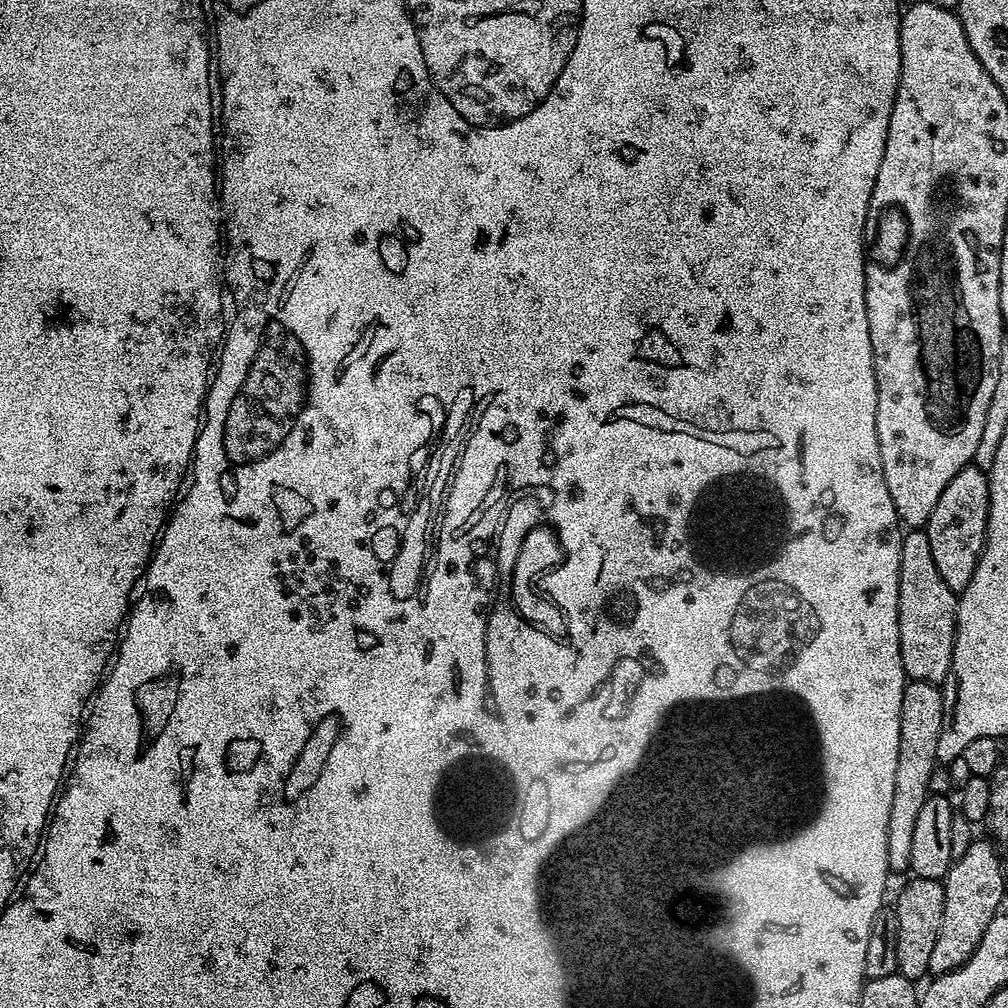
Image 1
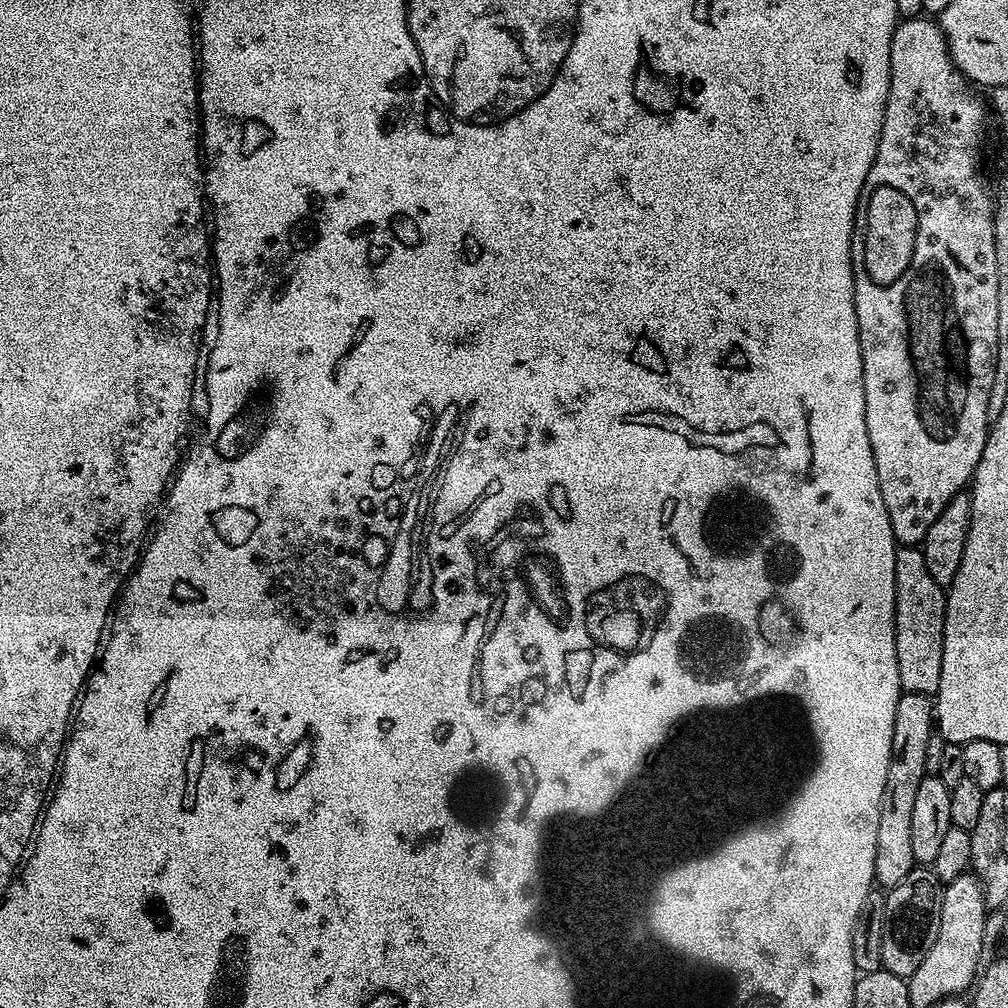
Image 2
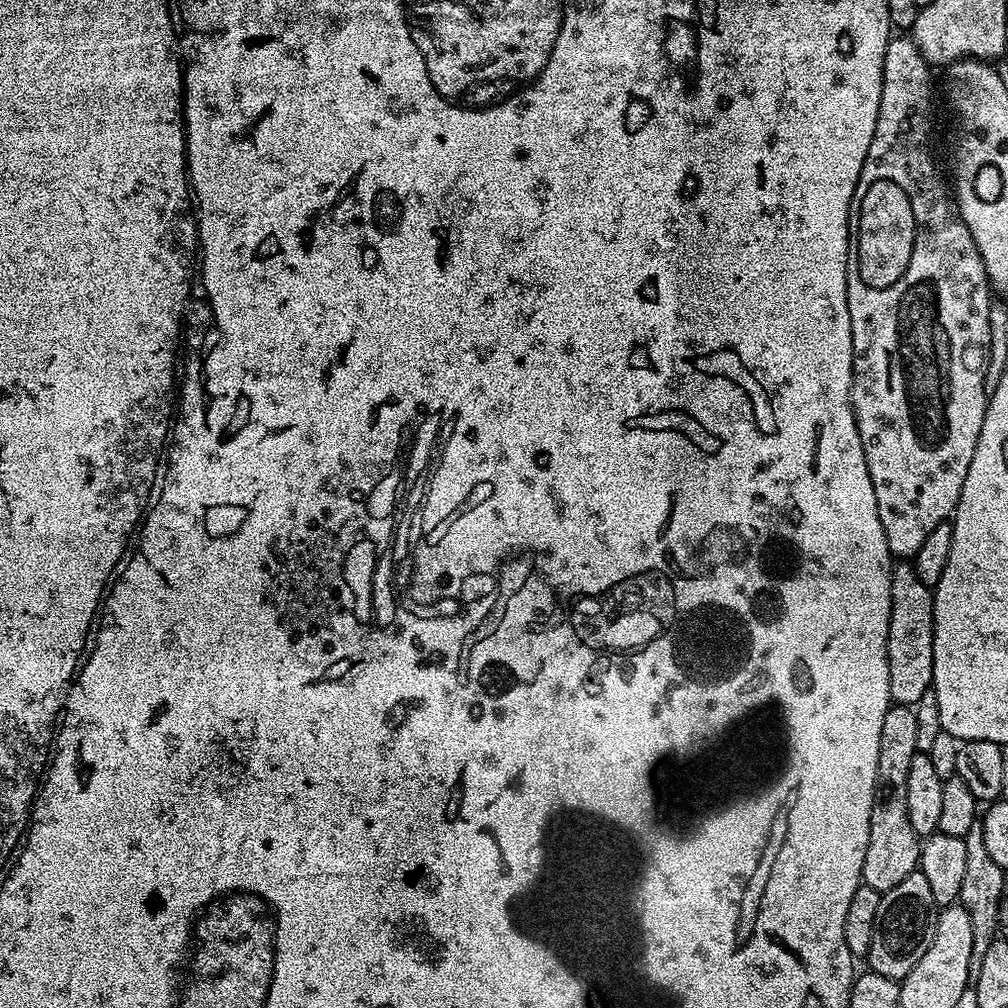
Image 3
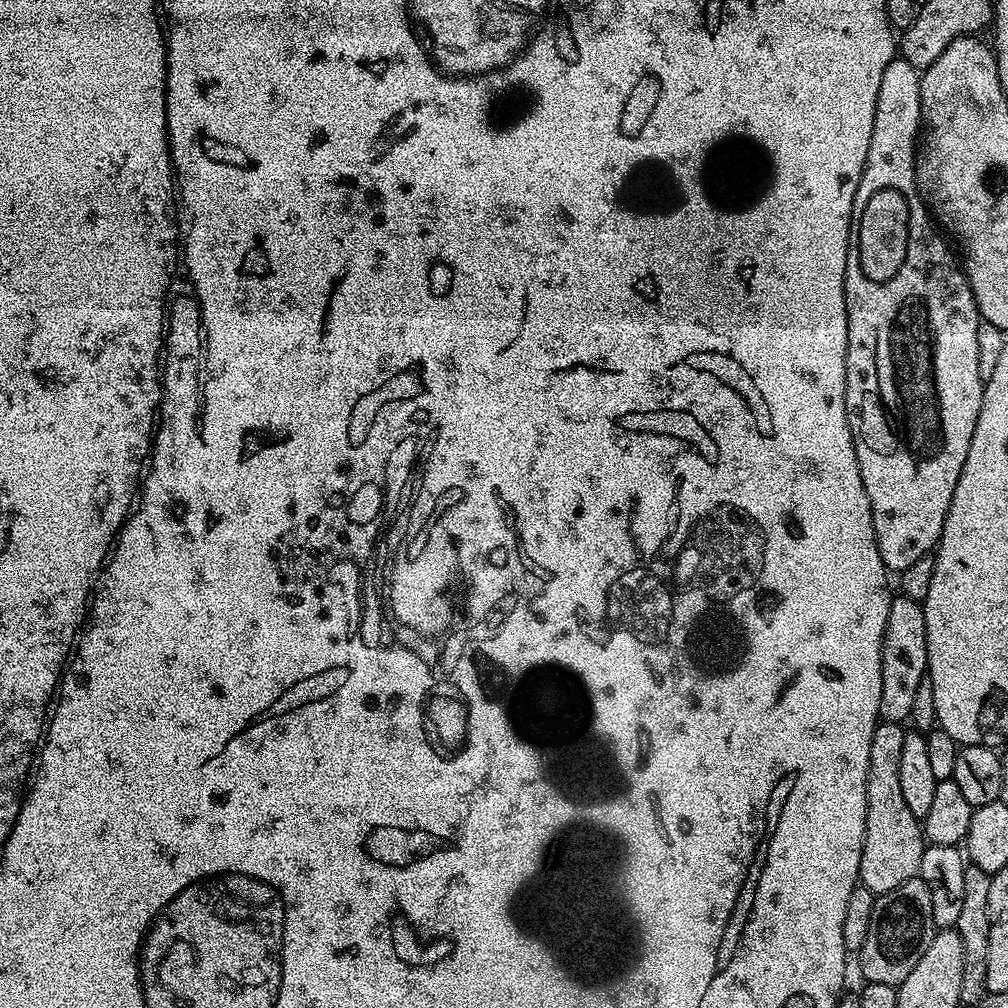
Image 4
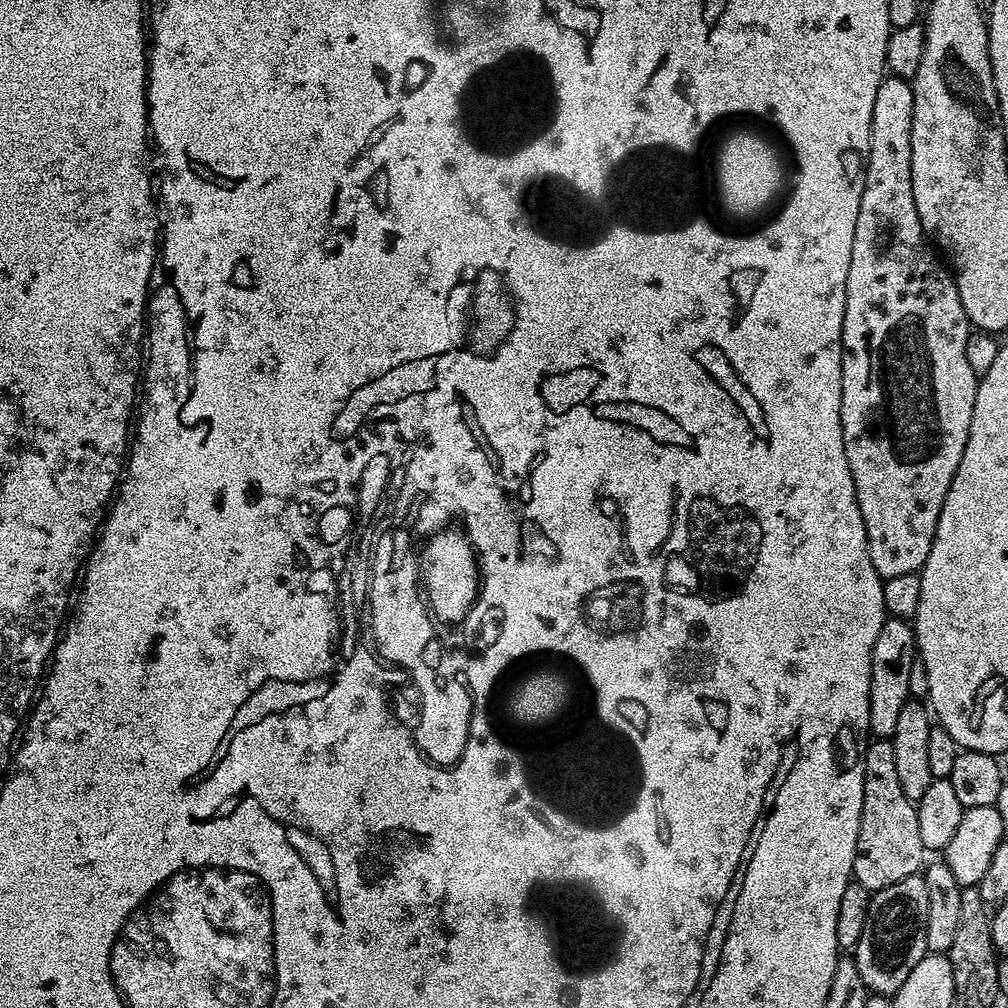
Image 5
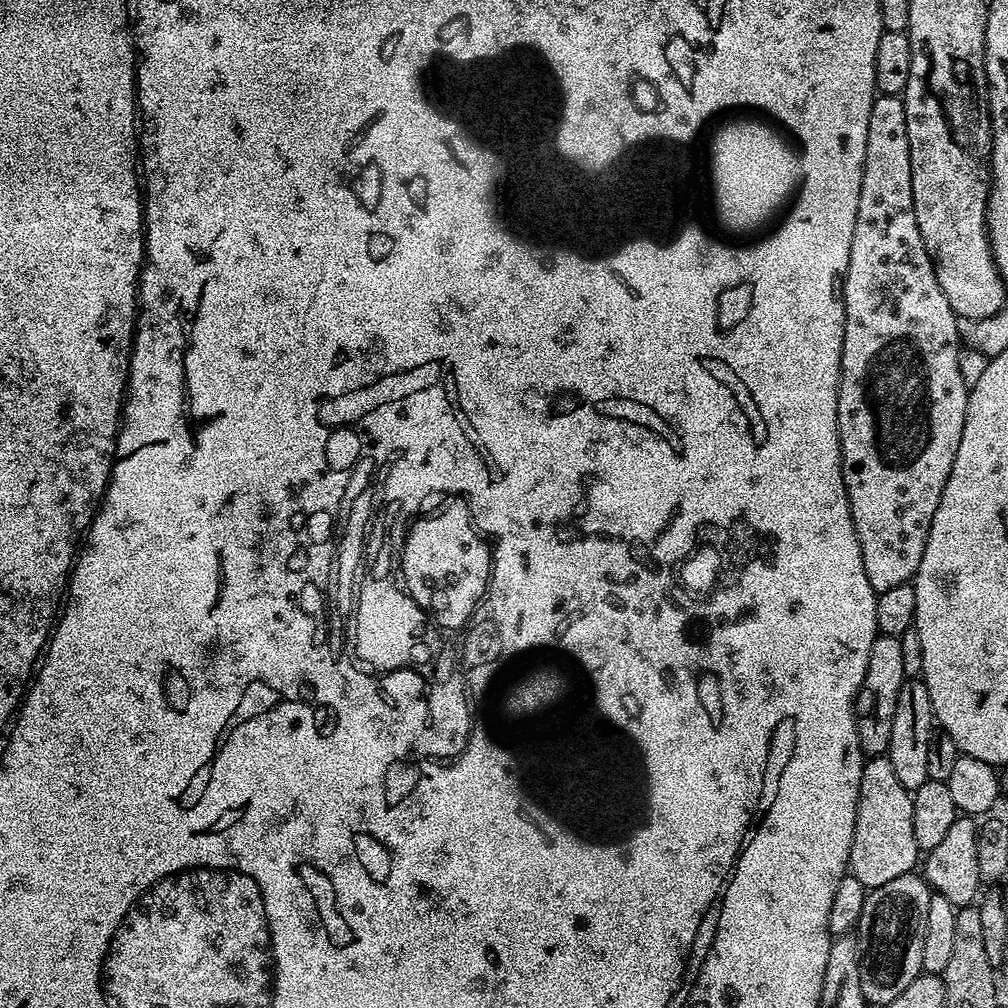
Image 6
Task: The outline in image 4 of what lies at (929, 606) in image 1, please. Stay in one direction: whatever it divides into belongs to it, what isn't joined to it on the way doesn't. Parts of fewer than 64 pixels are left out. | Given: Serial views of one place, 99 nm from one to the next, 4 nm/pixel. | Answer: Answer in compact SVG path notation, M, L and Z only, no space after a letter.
M902 594L892 596L890 610L886 614L880 657L882 658L880 720L889 724L907 721L913 709L913 699L916 696L917 687L922 678L928 675L926 618L921 601L911 600Z

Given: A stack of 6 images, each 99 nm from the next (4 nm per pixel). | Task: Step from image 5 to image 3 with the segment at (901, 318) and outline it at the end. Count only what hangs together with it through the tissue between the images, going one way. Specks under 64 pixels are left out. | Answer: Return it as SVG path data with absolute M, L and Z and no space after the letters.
M907 35L889 39L882 70L878 122L856 187L862 190L882 178L904 186L916 220L910 264L890 284L868 286L858 280L856 252L848 252L852 413L856 415L862 450L866 454L866 470L870 470L870 482L874 482L874 498L878 498L878 518L882 518L886 546L896 558L916 557L918 550L922 550L922 542L956 511L966 470L970 470L970 458L974 458L974 446L978 446L978 434L982 434L982 418L990 395L984 387L984 375L988 369L990 310L994 300L988 297L990 285L978 246L974 246L970 230L961 222L949 185L945 177L943 180L936 173L928 149L928 131L932 128L932 72L918 46Z

